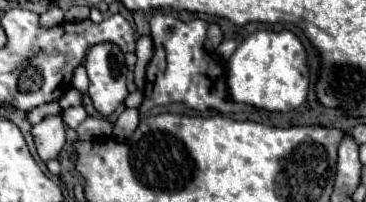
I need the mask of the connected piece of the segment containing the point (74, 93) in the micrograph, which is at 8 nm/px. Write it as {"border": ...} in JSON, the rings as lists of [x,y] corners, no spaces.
{"border":[[[70,88],[60,100],[58,100],[58,104],[62,106],[62,108],[70,108],[70,106],[80,106],[82,104],[82,98],[84,98],[84,94],[80,92],[80,90],[76,90],[76,88]]]}

